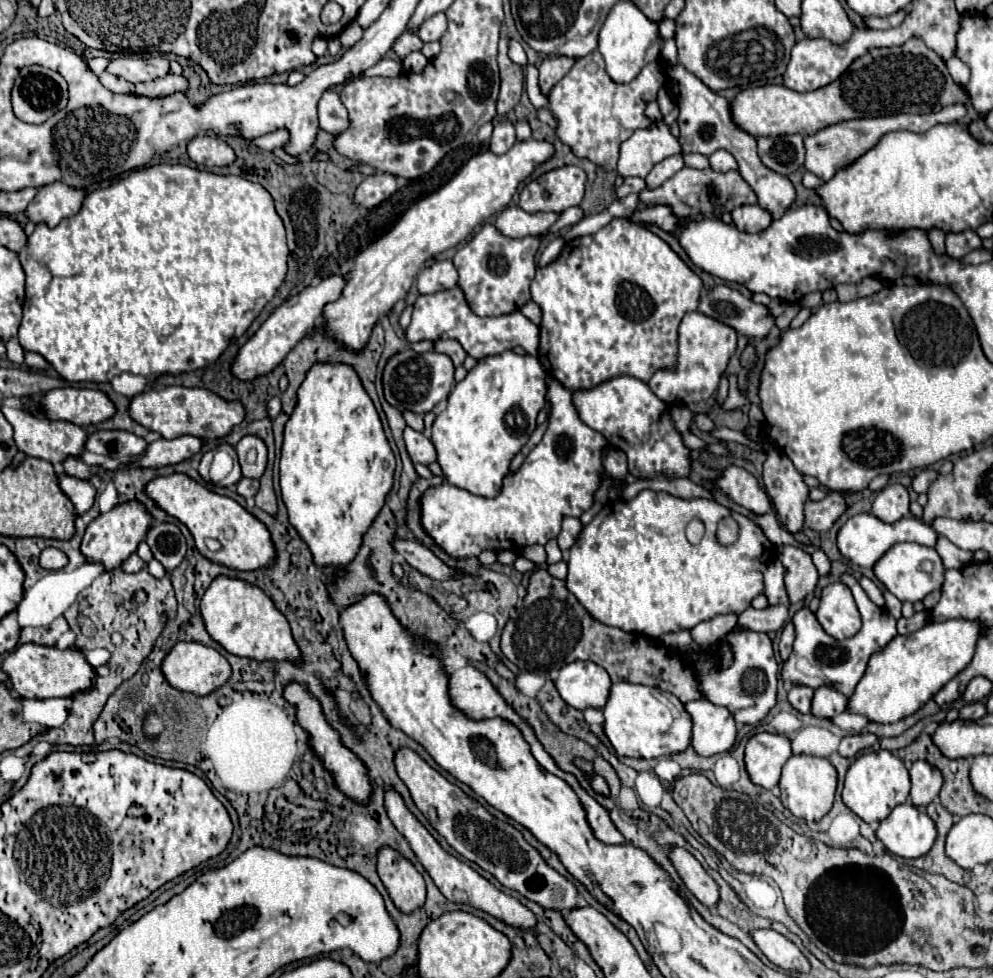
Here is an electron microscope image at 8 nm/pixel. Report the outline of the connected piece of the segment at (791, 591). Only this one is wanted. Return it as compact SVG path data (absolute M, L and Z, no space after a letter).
M779 546L779 562L785 566L785 588L791 602L801 602L817 584L817 568L811 556L795 546Z

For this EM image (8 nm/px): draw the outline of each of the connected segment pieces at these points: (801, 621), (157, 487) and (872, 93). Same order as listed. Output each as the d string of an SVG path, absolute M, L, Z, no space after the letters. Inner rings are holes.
M845 572L841 576L841 582L845 586L849 586L849 590L853 592L855 596L855 602L857 602L857 608L861 612L861 618L863 618L863 626L861 630L851 636L851 638L845 638L845 640L835 640L833 636L829 636L821 624L815 620L815 614L809 612L807 608L799 610L795 616L793 616L793 626L795 626L795 644L793 644L793 652L789 656L789 660L783 664L783 678L789 678L793 684L803 684L803 686L809 686L809 688L819 688L819 686L833 686L835 690L839 690L841 694L845 696L851 696L859 678L863 676L865 668L867 668L867 660L873 652L881 650L889 640L893 640L897 636L897 628L895 628L895 618L885 610L885 608L879 608L875 606L867 594L863 592L863 588L859 586L859 582L849 574ZM805 658L813 670L811 674L809 672L803 672L797 668L799 660Z
M169 474L169 476L155 476L145 484L145 494L169 516L183 522L189 532L195 538L197 550L209 558L211 562L235 568L235 570L257 570L263 566L269 566L275 550L269 538L267 528L251 516L243 506L239 506L235 500L209 492L205 486L197 484L193 478L185 474ZM205 538L213 538L221 544L219 550L211 552L205 546Z
M911 38L903 46L867 52L835 82L813 92L799 94L787 86L759 86L743 90L733 100L731 114L735 124L753 136L811 136L843 120L895 116L899 112L927 114L939 112L939 108L947 108L951 104L969 106L967 90L955 84L941 56L929 50L919 38Z

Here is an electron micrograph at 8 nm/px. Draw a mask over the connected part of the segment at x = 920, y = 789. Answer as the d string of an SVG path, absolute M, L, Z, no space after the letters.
M917 760L917 762L913 762L909 774L911 774L909 798L911 798L913 806L923 808L933 798L937 798L937 794L941 790L941 784L943 784L943 776L937 768L931 768L927 762Z

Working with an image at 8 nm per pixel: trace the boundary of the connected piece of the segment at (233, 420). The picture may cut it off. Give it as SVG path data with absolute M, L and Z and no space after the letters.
M167 386L157 390L143 390L129 400L129 416L147 430L159 432L163 438L177 438L181 434L193 434L203 440L223 438L231 432L235 424L239 424L245 416L241 402L225 402L203 388L183 388L183 386Z

